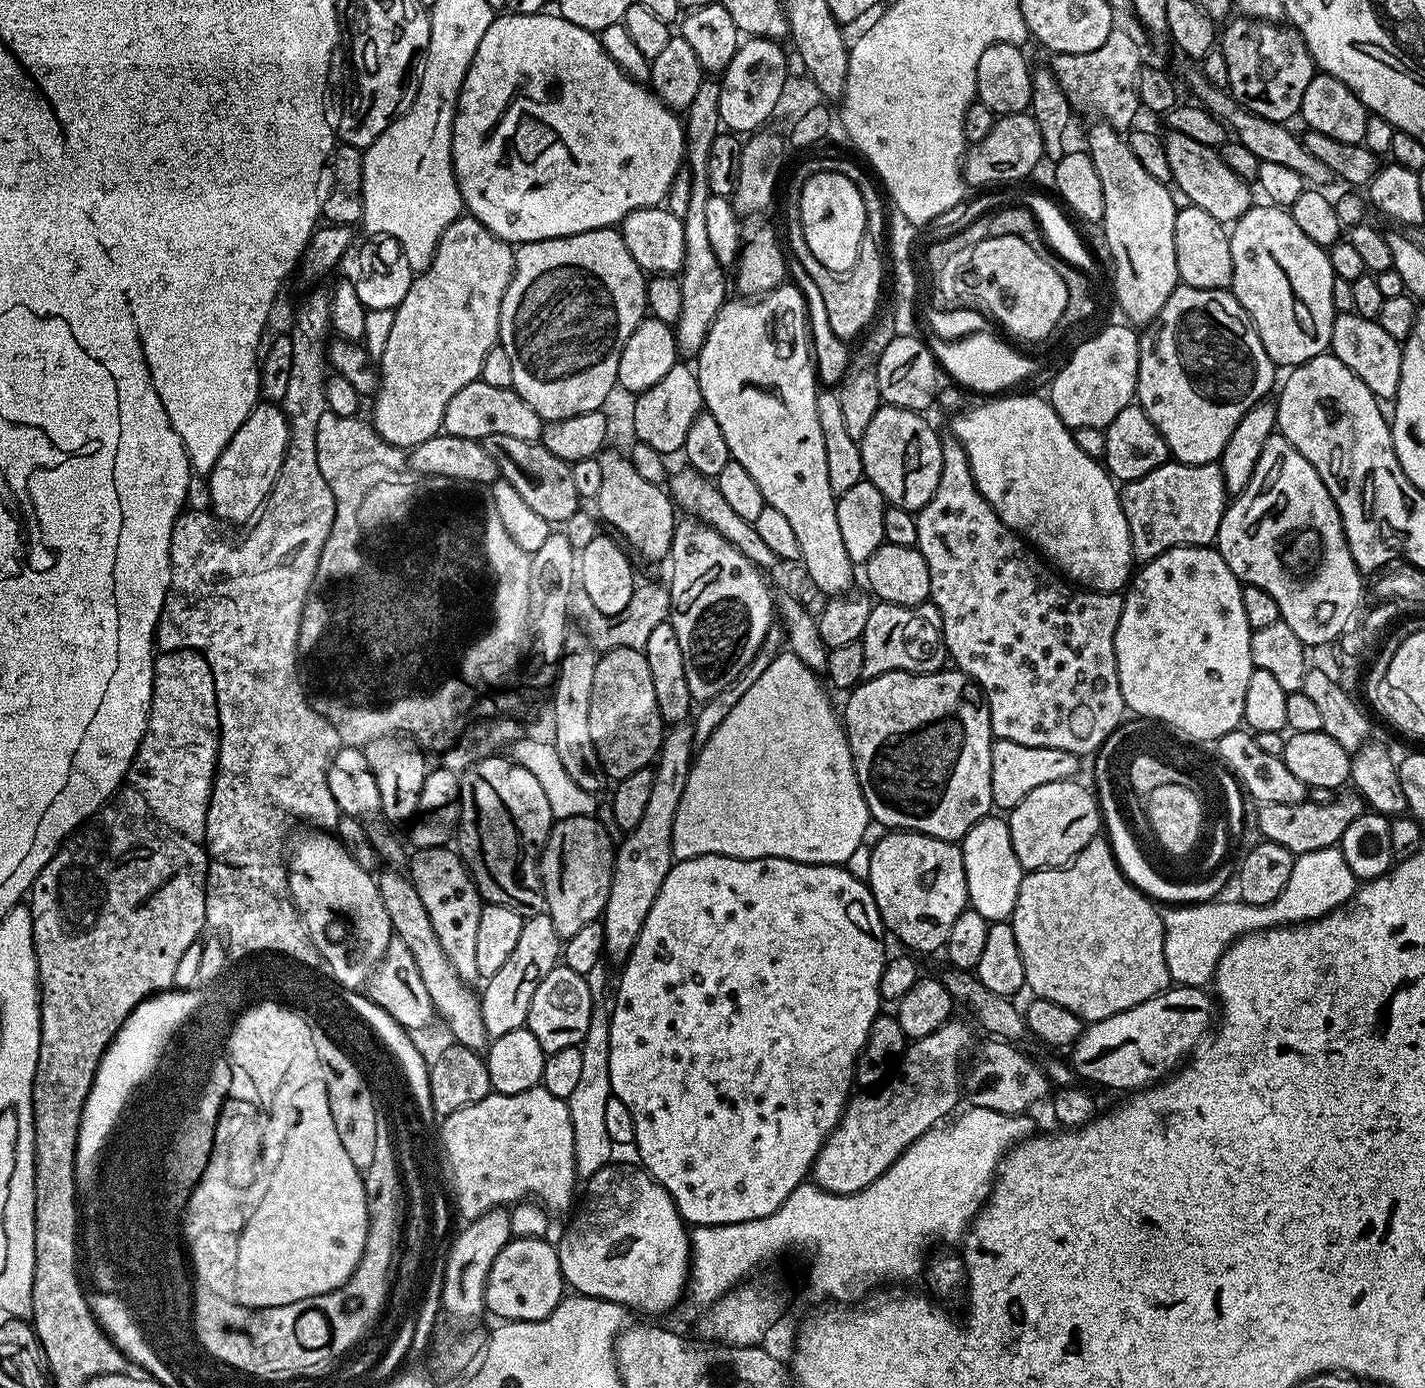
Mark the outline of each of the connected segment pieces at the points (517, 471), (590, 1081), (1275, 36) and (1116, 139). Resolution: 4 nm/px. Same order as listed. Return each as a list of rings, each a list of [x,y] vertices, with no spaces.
[[[491,435],[482,443],[497,463],[501,477],[512,484],[524,502],[549,523],[564,524],[580,508],[571,465],[555,457],[543,444],[523,442],[506,435]]]
[[[606,1042],[600,1044],[580,1044],[582,1069],[580,1077],[567,1098],[570,1110],[571,1125],[574,1129],[574,1156],[577,1177],[589,1180],[598,1170],[607,1167],[613,1161],[614,1145],[607,1133],[605,1108],[611,1096],[609,1082],[609,1046]]]
[[[1232,18],[1223,25],[1219,33],[1218,50],[1226,58],[1227,91],[1231,92],[1242,107],[1256,116],[1281,122],[1291,121],[1291,116],[1295,117],[1299,113],[1302,94],[1306,94],[1306,86],[1310,86],[1318,69],[1297,28],[1272,24],[1269,20]]]
[[[1096,122],[1089,130],[1086,151],[1094,162],[1094,170],[1098,170],[1098,182],[1102,182],[1102,227],[1104,240],[1108,243],[1108,252],[1112,255],[1112,264],[1116,267],[1116,300],[1124,311],[1123,319],[1127,323],[1133,326],[1147,326],[1156,319],[1162,306],[1166,306],[1166,298],[1170,298],[1172,291],[1180,284],[1178,262],[1174,254],[1174,222],[1177,210],[1171,202],[1169,185],[1146,174],[1142,162],[1134,158],[1134,150],[1130,150],[1127,139],[1107,122]]]

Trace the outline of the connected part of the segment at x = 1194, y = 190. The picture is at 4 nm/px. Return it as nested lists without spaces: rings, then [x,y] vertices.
[[[1169,131],[1167,135],[1163,141],[1166,158],[1170,161],[1171,183],[1182,188],[1183,193],[1190,198],[1191,207],[1206,210],[1212,218],[1223,224],[1235,223],[1253,207],[1251,185],[1226,166],[1215,147],[1194,142],[1194,138],[1186,138],[1186,134]]]

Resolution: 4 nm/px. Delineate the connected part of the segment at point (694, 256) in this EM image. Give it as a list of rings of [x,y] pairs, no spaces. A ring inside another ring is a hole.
[[[705,78],[694,93],[694,102],[684,114],[685,125],[685,163],[691,171],[690,198],[688,210],[683,218],[686,246],[684,247],[683,266],[678,279],[682,286],[682,306],[679,307],[679,318],[674,325],[677,347],[690,356],[697,355],[704,345],[706,334],[712,325],[718,310],[728,298],[726,293],[726,270],[718,262],[716,254],[708,241],[706,229],[706,202],[711,196],[707,163],[710,146],[721,129],[720,122],[720,85],[716,78]]]

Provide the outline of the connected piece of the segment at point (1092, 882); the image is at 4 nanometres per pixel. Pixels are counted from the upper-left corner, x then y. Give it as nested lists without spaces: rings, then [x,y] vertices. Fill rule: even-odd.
[[[1107,839],[1090,841],[1072,863],[1063,868],[1028,872],[1018,890],[1010,923],[1022,954],[1027,991],[1032,991],[1033,997],[1070,1010],[1079,1020],[1105,1020],[1168,991],[1170,987],[1161,909],[1120,872]]]

